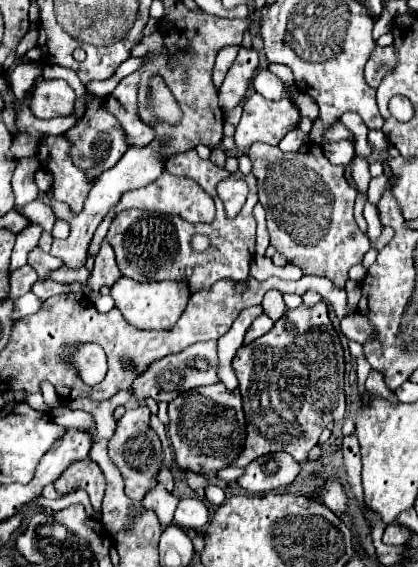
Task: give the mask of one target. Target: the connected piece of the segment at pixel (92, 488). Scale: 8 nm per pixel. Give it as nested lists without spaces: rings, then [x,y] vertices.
[[[82,459],[82,461],[72,463],[72,467],[68,467],[68,471],[64,471],[64,475],[60,475],[60,479],[56,479],[54,487],[60,495],[68,495],[72,491],[84,489],[90,497],[94,511],[100,513],[106,479],[104,479],[104,473],[100,471],[100,467],[92,459]]]

